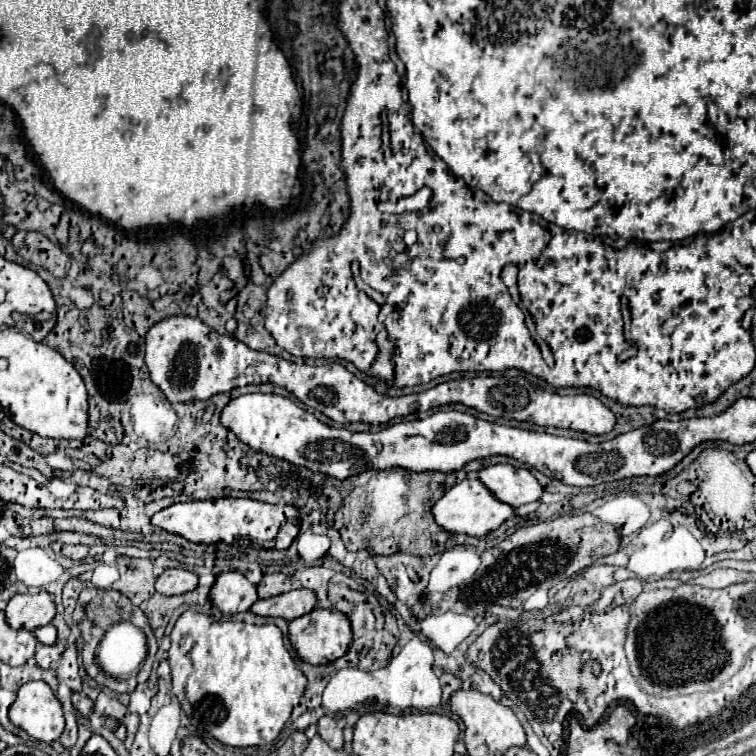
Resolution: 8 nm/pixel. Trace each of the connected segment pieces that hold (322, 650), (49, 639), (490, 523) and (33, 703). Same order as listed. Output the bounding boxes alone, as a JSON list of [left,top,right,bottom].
[[289,608,353,664],[33,624,57,644],[431,480,513,536],[9,682,65,742]]

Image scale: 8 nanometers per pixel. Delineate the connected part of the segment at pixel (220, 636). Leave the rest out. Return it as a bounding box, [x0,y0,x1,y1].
[169,610,307,746]

